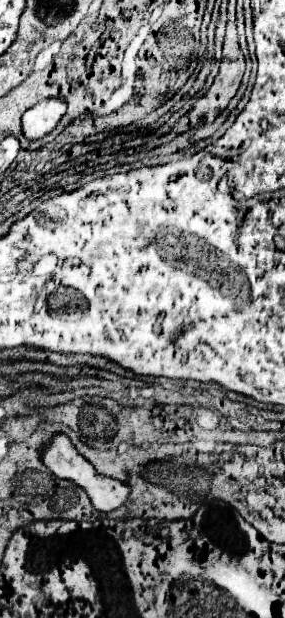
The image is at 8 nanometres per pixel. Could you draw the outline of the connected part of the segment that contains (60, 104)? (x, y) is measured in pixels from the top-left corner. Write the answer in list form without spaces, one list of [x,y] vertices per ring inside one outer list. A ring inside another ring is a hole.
[[[47,97],[35,107],[31,107],[23,115],[23,133],[29,139],[39,139],[53,131],[59,123],[59,119],[67,111],[67,101],[63,97]]]

